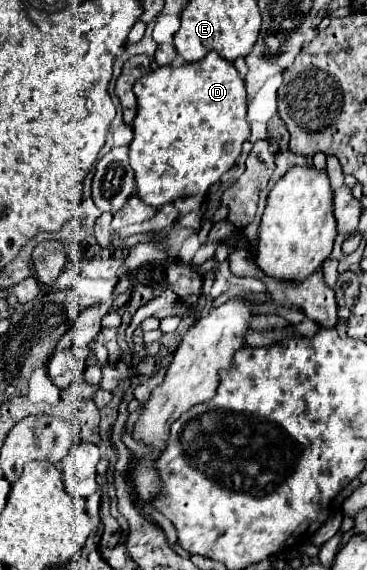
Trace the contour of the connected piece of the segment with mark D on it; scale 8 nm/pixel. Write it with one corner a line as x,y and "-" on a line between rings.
207,53
197,63
185,63
181,67
157,67
149,75
141,77
133,89
137,95
137,117
133,121
129,161
135,171
137,195
155,209
185,195
203,197
209,187
235,165
241,145
249,139
249,123
245,119
247,93
237,69
217,53

